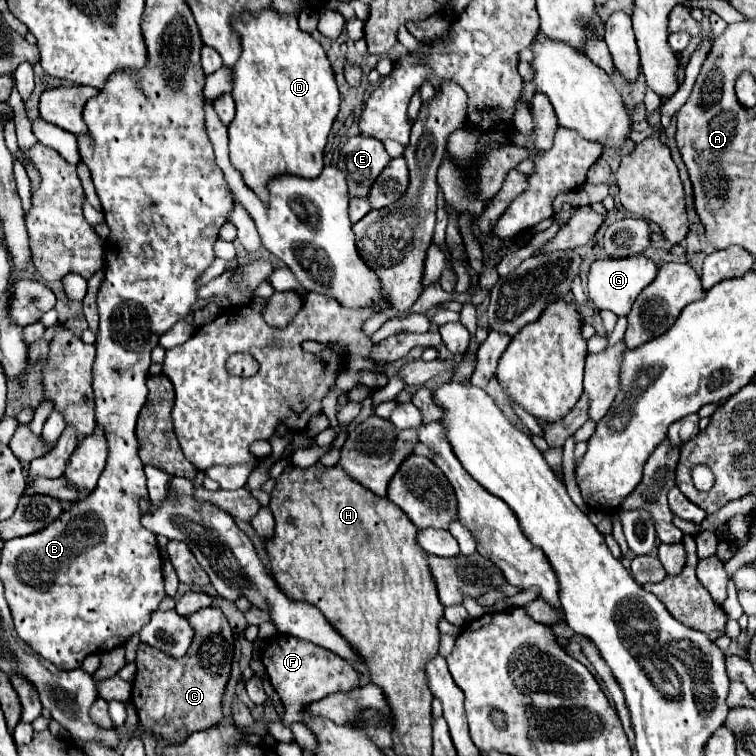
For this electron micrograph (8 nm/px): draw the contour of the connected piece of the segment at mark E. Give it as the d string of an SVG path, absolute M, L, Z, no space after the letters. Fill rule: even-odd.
M364 134L350 138L336 162L336 166L346 176L350 198L366 198L374 180L380 176L390 160L392 158L388 156L380 140Z

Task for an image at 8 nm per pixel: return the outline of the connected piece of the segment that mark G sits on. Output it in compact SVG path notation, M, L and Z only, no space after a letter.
M630 256L622 260L598 260L590 266L588 274L588 296L594 302L598 310L610 310L616 316L626 316L630 312L630 306L634 304L636 296L656 278L656 264L648 260L646 256Z

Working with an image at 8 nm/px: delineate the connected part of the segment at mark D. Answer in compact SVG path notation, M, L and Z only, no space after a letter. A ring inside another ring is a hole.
M272 6L262 8L258 14L242 12L232 18L242 46L238 62L232 66L232 98L236 102L236 116L228 126L230 160L242 172L244 182L266 200L266 180L278 172L290 172L302 178L316 178L322 170L322 150L328 132L340 108L340 94L334 82L334 70L326 58L324 48L308 32L298 28L296 16L278 16Z

